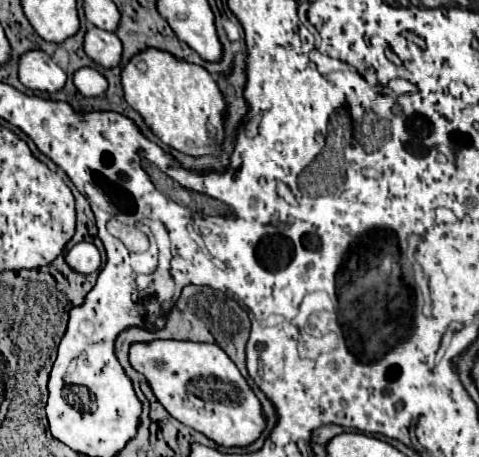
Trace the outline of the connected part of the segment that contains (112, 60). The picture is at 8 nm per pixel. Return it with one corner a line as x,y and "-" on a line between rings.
90,25
84,39
84,49
86,49
86,55
104,69
112,69
120,65
122,43
114,33
106,33

